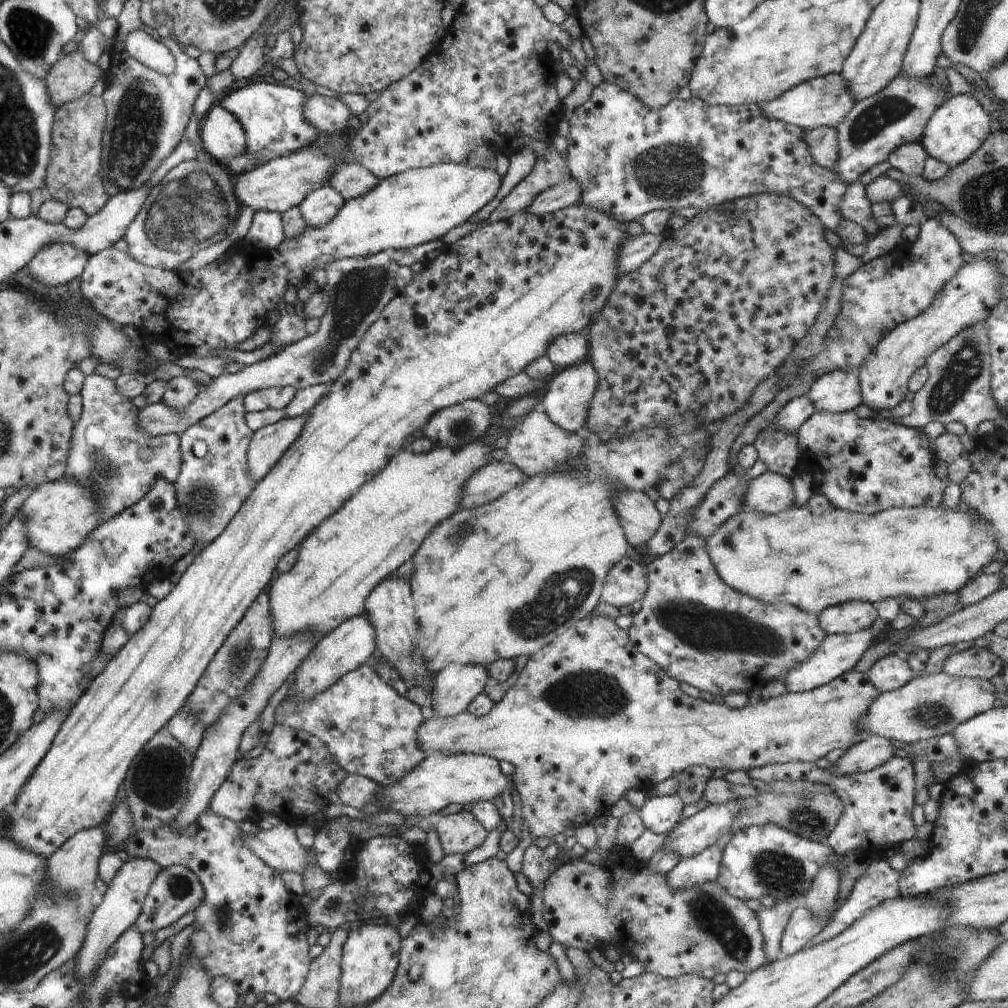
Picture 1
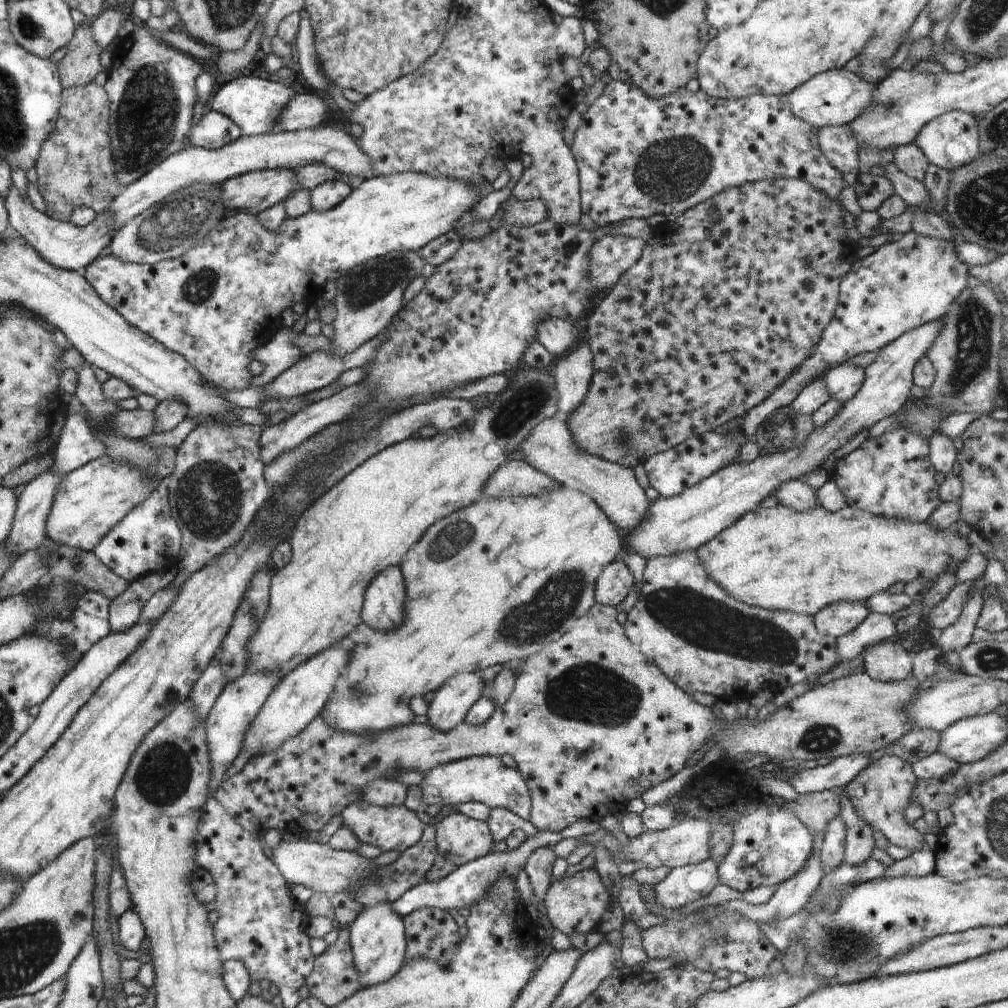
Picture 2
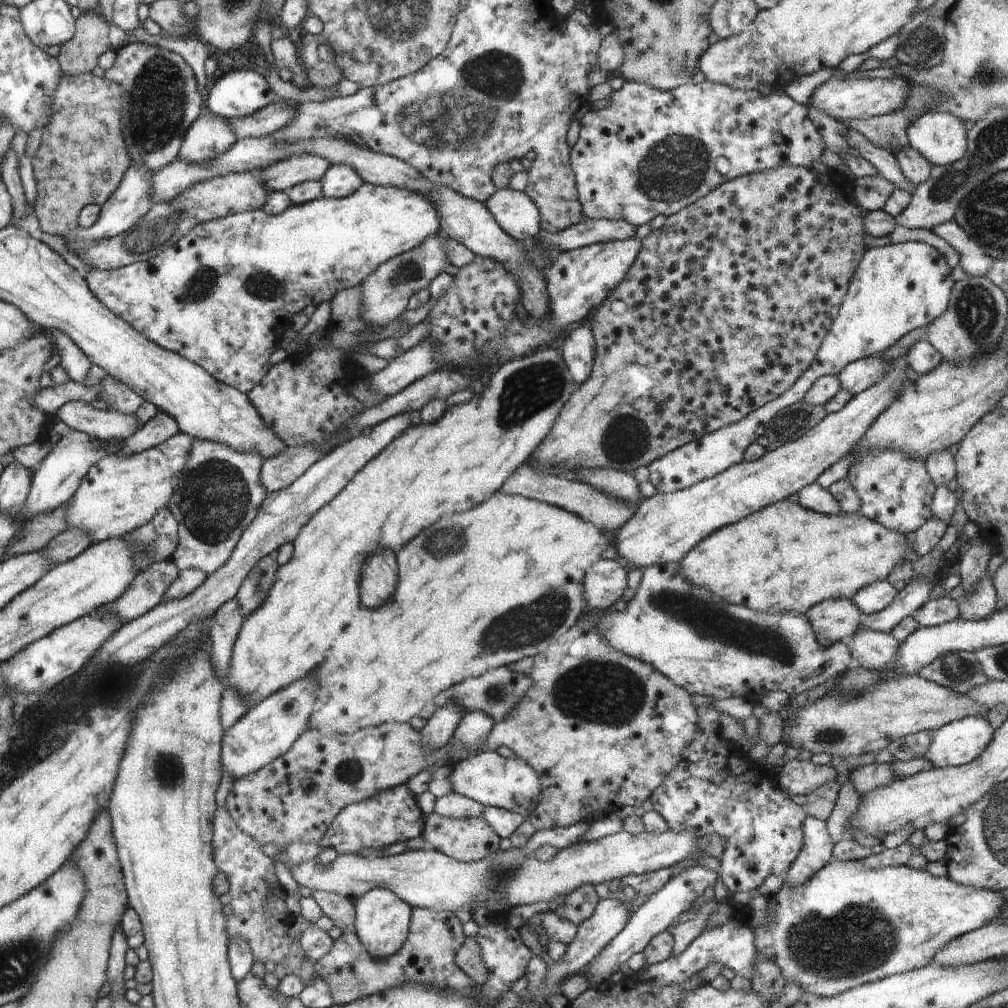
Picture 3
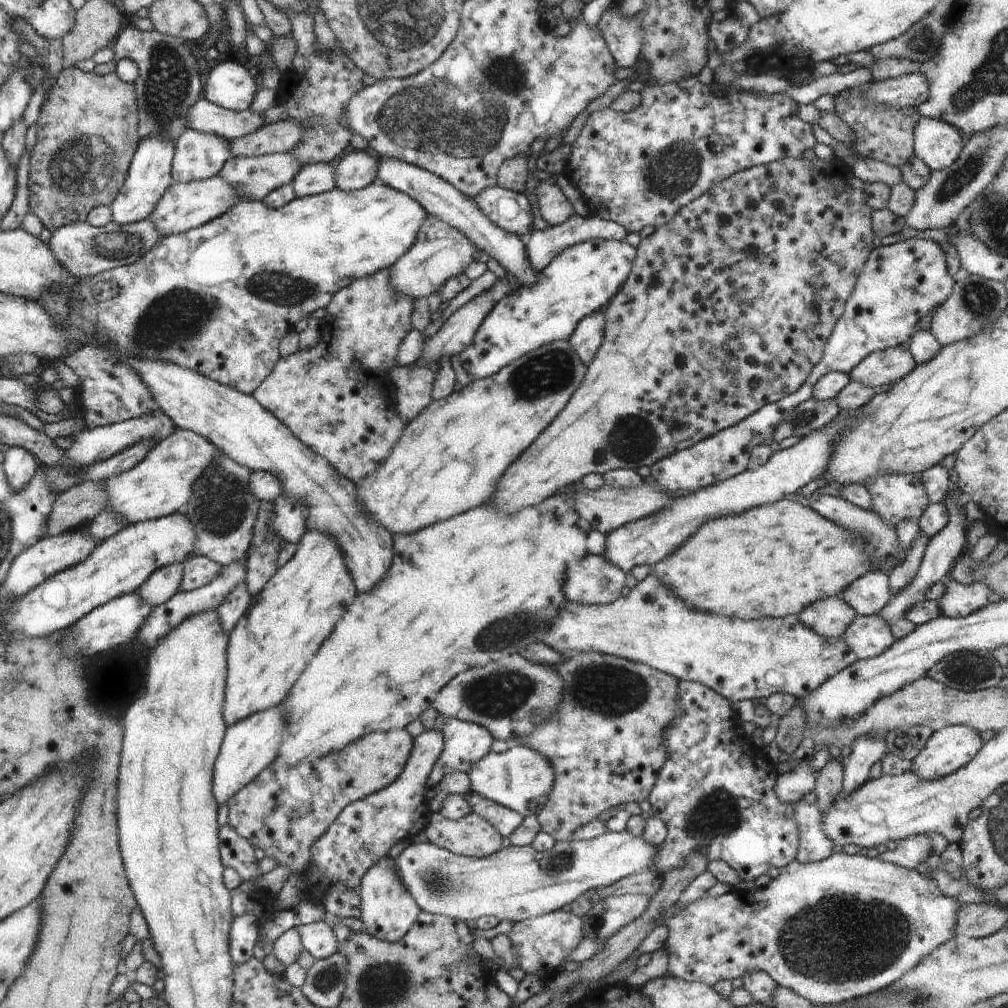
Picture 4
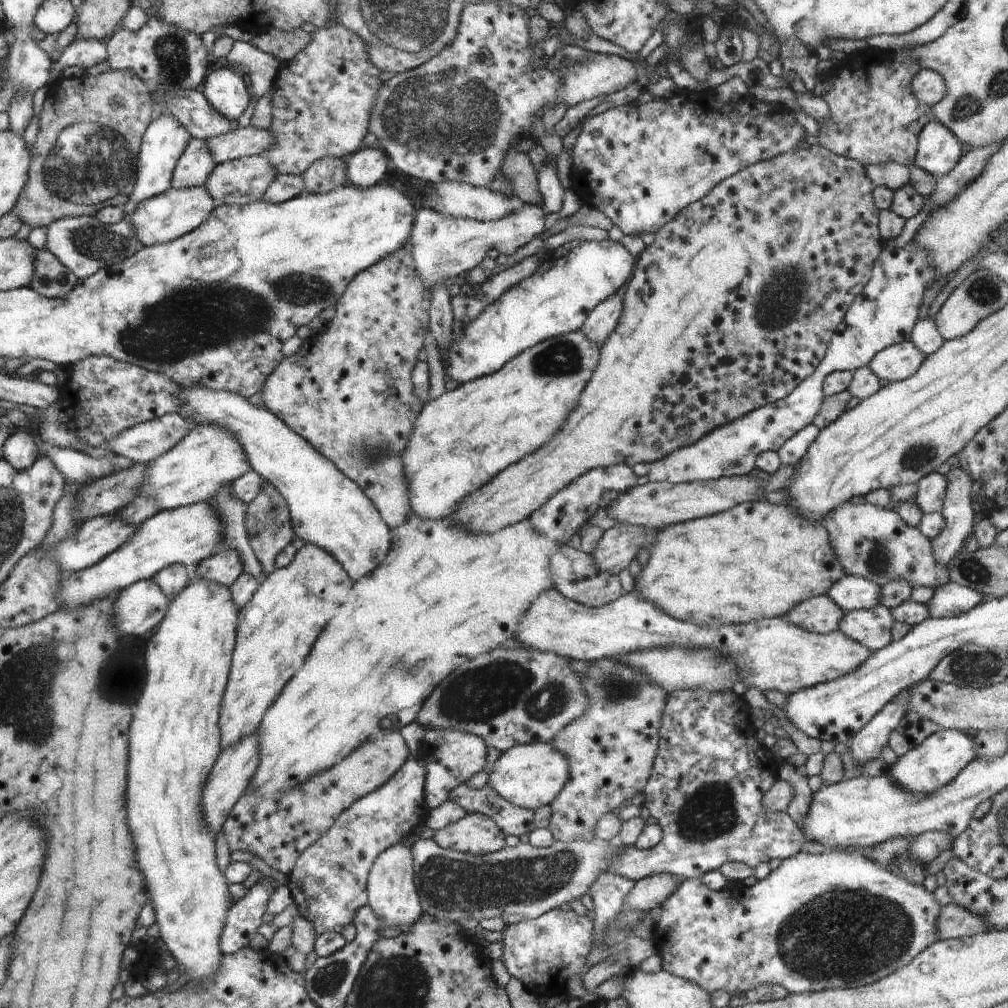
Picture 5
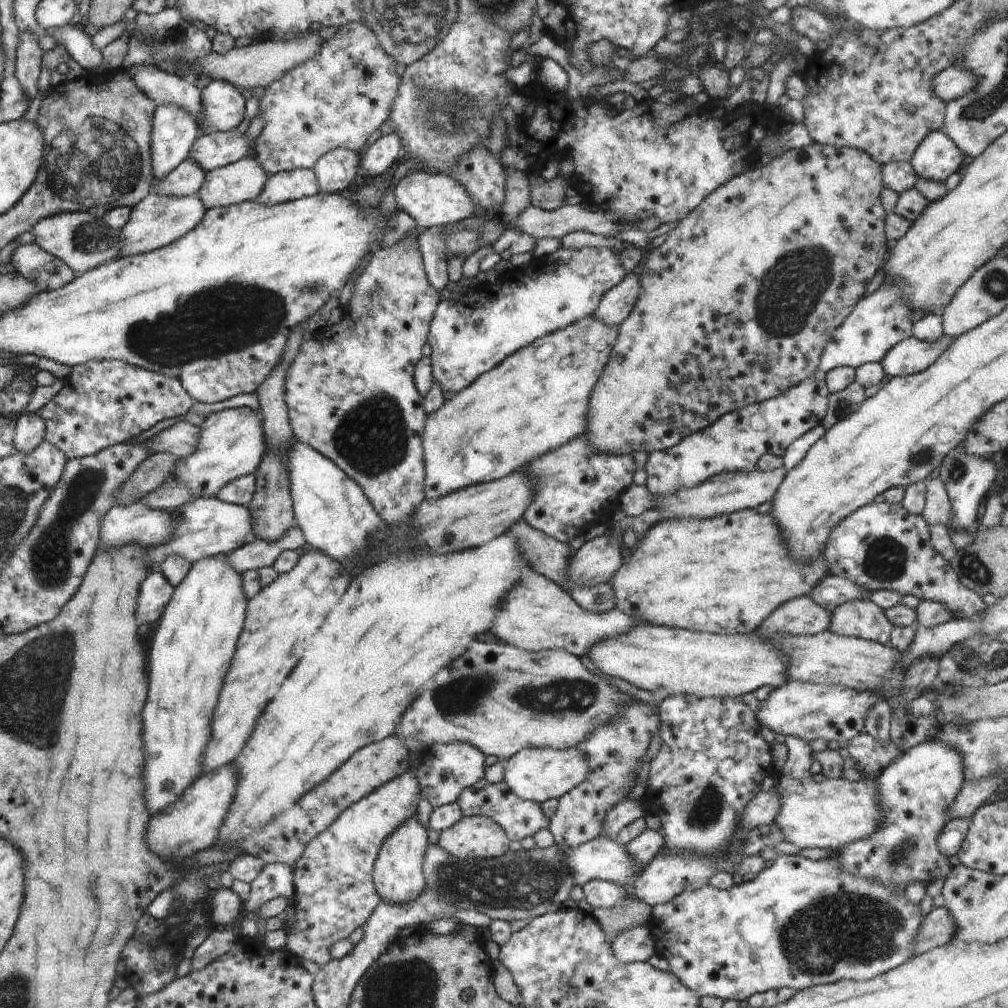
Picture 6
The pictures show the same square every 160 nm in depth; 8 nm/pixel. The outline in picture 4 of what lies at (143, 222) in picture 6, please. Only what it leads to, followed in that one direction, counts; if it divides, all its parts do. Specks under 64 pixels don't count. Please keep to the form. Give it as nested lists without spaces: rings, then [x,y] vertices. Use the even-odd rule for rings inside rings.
[[[219,176],[189,183],[174,182],[158,202],[150,218],[156,222],[156,228],[160,230],[162,238],[164,238],[164,236],[182,234],[187,230],[205,225],[213,218],[228,212],[240,200],[242,200],[242,196],[237,194],[237,188]]]

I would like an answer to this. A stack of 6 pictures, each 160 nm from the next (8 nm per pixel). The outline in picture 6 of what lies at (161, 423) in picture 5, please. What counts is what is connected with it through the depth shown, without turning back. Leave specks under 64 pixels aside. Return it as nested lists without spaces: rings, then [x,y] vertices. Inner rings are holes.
[[[181,421],[156,434],[147,445],[151,454],[165,452],[181,459],[194,454],[200,433],[201,427]]]

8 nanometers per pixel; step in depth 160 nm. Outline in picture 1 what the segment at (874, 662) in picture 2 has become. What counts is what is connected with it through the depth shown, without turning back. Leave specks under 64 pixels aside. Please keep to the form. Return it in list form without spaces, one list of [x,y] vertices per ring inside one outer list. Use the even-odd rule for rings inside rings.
[[[899,654],[882,657],[866,673],[880,692],[898,690],[914,677],[906,658]]]

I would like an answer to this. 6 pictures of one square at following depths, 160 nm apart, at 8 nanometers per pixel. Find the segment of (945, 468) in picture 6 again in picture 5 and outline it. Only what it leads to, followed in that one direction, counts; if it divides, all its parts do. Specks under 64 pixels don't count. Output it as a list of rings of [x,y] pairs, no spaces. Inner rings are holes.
[[[960,467],[951,468],[944,476],[947,478],[947,487],[941,513],[945,518],[945,527],[936,538],[930,540],[932,553],[939,565],[946,565],[965,546],[966,541],[971,537],[971,531],[975,525],[974,514],[976,513],[972,501],[973,478]]]

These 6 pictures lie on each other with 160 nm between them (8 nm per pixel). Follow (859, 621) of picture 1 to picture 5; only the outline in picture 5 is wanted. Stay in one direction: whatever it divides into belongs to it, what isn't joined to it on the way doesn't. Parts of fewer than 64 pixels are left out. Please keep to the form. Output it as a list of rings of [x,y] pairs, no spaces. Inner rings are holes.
[[[818,595],[789,610],[784,616],[790,624],[811,633],[829,633],[839,629],[845,612],[826,595]]]

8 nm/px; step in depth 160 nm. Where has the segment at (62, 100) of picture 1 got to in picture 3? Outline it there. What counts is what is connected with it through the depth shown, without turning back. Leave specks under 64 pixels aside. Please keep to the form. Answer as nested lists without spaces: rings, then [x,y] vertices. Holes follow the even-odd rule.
[[[83,12],[77,20],[77,33],[64,45],[57,56],[66,75],[90,73],[101,56],[110,50],[108,24],[96,12]]]

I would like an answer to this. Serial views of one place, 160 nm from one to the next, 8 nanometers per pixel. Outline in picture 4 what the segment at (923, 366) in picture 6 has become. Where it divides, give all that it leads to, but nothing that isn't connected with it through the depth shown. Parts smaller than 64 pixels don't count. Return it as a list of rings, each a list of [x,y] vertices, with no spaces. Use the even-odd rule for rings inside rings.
[[[894,347],[866,355],[849,373],[851,380],[863,382],[873,389],[893,384],[914,370],[917,362],[908,349]]]

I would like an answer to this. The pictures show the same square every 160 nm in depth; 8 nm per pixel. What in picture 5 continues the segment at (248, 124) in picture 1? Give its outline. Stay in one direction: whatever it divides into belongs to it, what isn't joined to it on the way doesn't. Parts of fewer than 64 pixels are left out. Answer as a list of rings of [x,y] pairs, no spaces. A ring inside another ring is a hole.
[[[218,68],[208,78],[203,90],[204,96],[215,109],[225,117],[236,121],[250,104],[250,96],[240,76],[232,68]]]

